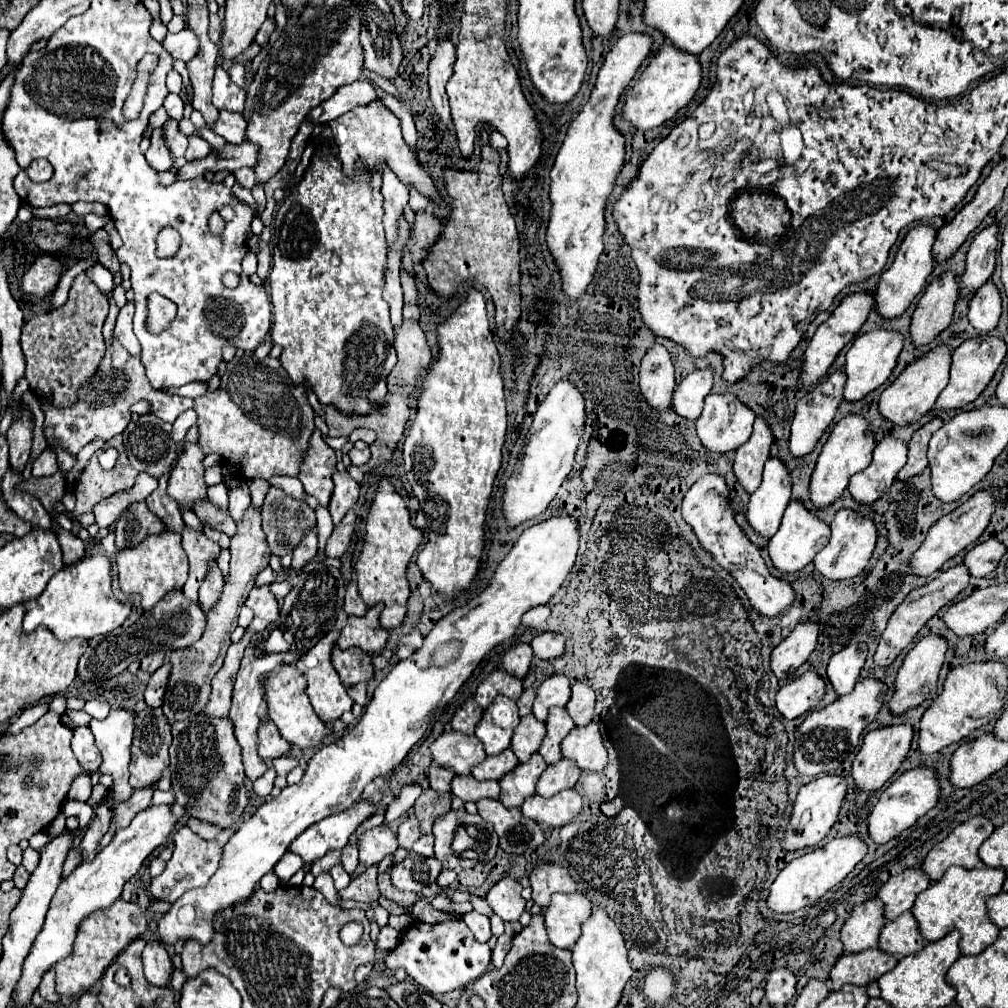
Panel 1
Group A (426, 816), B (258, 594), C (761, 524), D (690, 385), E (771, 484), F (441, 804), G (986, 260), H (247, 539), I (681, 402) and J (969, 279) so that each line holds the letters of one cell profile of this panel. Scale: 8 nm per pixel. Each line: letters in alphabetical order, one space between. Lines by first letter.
A F
B
C E
D I
G J
H

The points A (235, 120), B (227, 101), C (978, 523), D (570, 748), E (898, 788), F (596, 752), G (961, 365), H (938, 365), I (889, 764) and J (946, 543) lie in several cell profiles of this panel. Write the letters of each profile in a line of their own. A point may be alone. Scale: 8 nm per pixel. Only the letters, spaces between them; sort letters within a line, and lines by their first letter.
A
B
C J
D F
E
G
H
I

